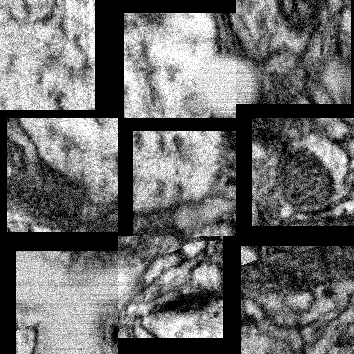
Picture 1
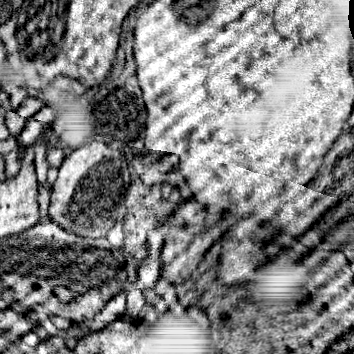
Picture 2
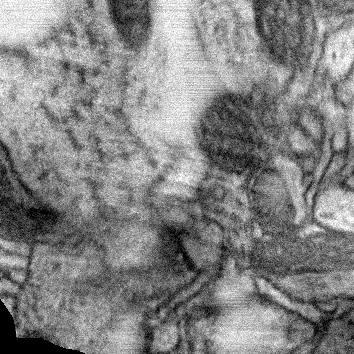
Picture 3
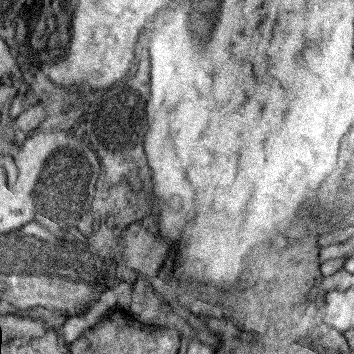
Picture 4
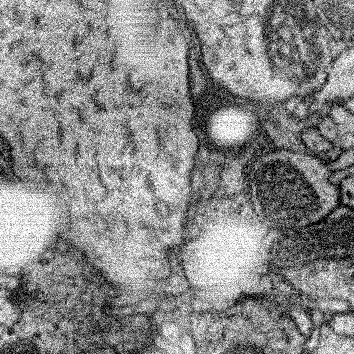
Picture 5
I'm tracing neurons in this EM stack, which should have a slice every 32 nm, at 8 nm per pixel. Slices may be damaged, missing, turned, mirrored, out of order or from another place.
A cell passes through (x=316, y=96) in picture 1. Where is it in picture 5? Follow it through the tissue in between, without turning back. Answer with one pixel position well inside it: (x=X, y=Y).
(x=326, y=127)

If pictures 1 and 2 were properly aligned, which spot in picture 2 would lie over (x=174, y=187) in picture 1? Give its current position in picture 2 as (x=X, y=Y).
(x=236, y=191)

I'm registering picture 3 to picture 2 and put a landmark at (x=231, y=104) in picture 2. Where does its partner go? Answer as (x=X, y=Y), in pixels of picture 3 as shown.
(x=97, y=118)

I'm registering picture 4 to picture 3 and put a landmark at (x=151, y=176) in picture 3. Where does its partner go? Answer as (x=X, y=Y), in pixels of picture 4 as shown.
(x=193, y=175)

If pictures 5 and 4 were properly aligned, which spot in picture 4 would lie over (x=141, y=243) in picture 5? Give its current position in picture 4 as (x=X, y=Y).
(x=199, y=242)

